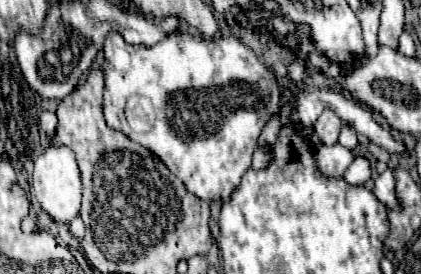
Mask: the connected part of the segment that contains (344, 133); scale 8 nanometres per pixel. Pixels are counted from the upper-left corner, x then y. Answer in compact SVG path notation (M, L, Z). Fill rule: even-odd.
M344 124L342 126L342 130L340 130L340 140L338 140L344 148L350 148L350 150L354 150L356 146L358 146L358 138L356 138L356 132L348 126L348 124Z

